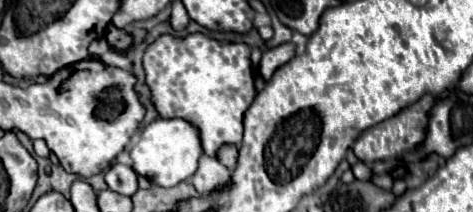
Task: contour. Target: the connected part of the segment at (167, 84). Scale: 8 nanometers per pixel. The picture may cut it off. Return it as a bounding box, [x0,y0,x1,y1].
[143,35,255,157]

